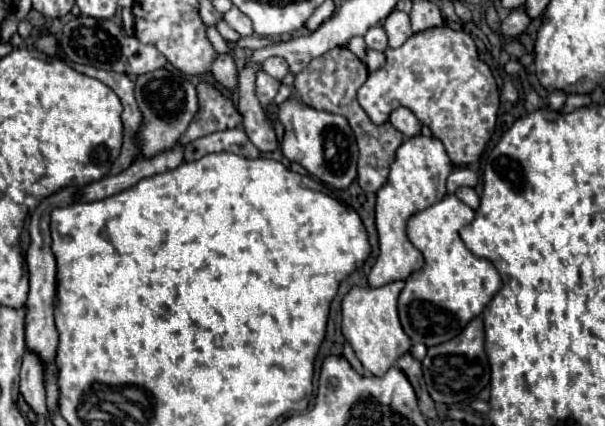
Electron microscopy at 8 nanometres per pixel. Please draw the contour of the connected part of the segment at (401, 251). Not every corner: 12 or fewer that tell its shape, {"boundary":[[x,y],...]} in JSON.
{"boundary":[[407,137],[377,191],[369,285],[407,279],[423,255],[407,219],[447,195],[437,137]]}

